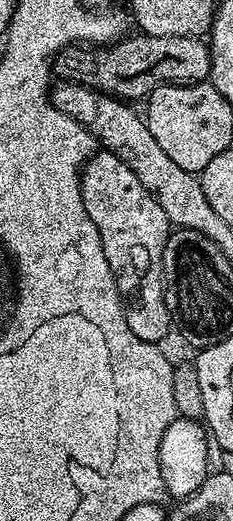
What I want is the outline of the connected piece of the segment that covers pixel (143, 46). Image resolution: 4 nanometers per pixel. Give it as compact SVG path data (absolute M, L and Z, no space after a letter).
M136 36L124 37L104 48L77 48L74 54L66 53L65 66L73 70L72 81L92 90L100 90L103 94L112 94L114 98L133 100L129 98L144 99L155 88L160 86L188 86L190 82L204 82L209 78L211 68L211 54L208 45L201 38L188 38L187 36Z

